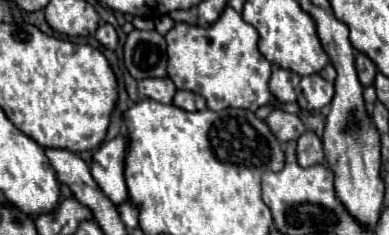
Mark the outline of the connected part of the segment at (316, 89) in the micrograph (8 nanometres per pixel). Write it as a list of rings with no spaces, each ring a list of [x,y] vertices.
[[[318,74],[304,76],[296,88],[298,92],[298,104],[306,110],[320,110],[322,106],[328,106],[334,98],[334,84],[324,80]]]

